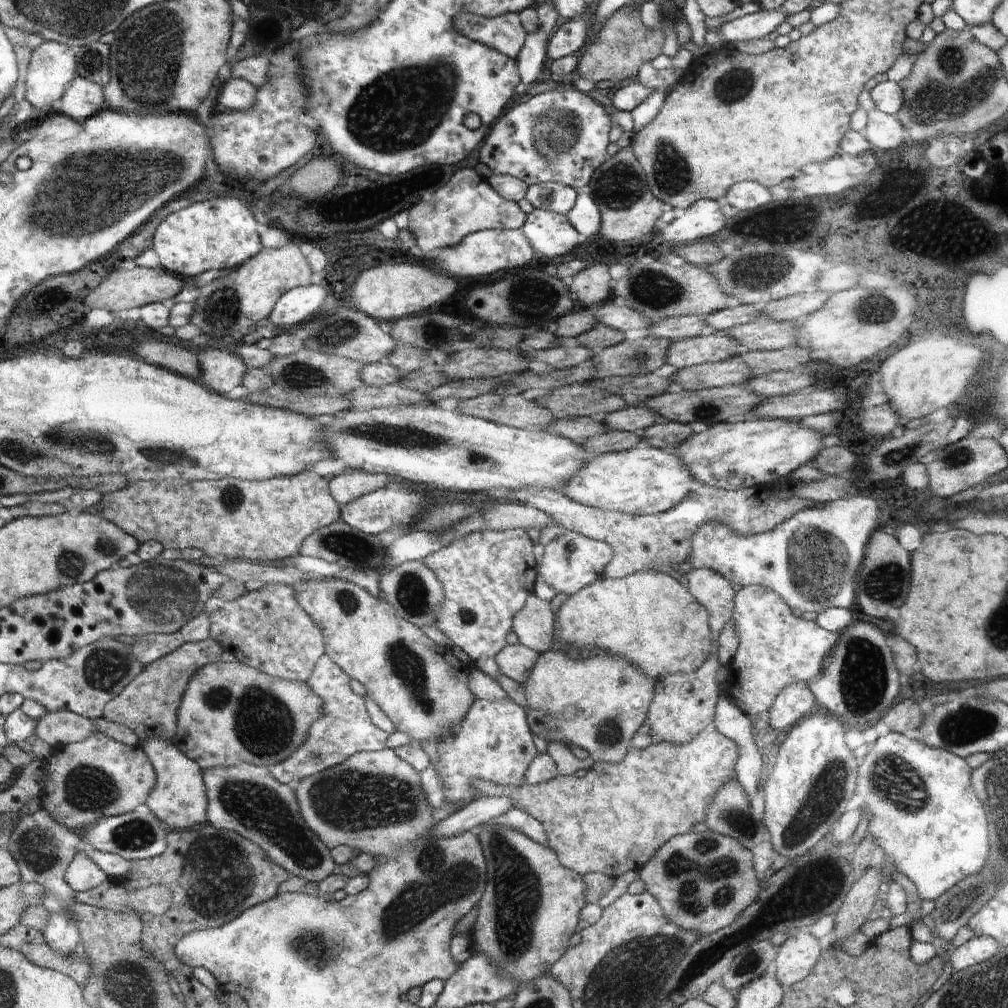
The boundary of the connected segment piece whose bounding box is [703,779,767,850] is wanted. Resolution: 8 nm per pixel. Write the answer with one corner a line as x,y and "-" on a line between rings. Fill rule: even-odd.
736,779
718,790
703,822
710,831
738,840
746,850
752,850
767,839
762,821
752,816
751,802

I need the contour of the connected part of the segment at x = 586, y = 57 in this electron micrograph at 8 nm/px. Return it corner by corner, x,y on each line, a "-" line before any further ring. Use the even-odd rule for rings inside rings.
626,8
619,9
606,20
600,34
596,37
592,36
584,47
577,72
582,79
593,80
595,83
611,80
618,84
622,80
636,77
638,68
644,62
655,60
661,54
663,43
664,34
660,26
654,30
646,30
637,13
630,14

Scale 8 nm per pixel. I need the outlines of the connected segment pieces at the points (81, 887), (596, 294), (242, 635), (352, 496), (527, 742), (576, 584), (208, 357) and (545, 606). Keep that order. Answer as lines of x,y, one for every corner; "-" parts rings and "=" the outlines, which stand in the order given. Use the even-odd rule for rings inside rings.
82,850
77,853
65,874
66,883
76,893
97,889
107,879
108,876
105,872
98,867
98,864
92,858
88,858
=
599,262
578,272
568,288
582,308
586,308
600,306
611,299
613,294
611,286
609,267
604,262
=
266,584
246,592
236,600
211,596
204,611
213,619
210,639
232,651
239,663
253,667
276,679
308,682
317,663
325,656
325,640
294,596
294,587
=
353,470
329,481
330,493
341,505
348,504
370,492
384,490
392,486
390,476
385,473
372,473
366,470
=
509,697
502,700
479,699
473,703
468,716
456,726
456,732
439,742
438,760
432,765
446,788
447,803
464,806
475,800
474,778
492,782
494,785
523,786
524,774
538,754
532,740
525,708
=
565,529
557,539
544,546
544,554
538,562
538,572
556,594
564,593
570,597
601,578
602,570
612,560
612,556
614,552
606,542
598,542
=
208,348
200,350
197,356
202,368
197,382
218,395
232,391
244,381
247,367
235,353
=
530,594
529,600
514,618
513,632
520,640
519,644
543,653
554,647
555,622
549,602
540,600
536,594

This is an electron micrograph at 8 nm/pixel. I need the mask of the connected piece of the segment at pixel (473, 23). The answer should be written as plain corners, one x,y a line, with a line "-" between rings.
462,14
462,18
458,18
458,30
462,30
462,34
470,34
466,38
480,40
510,58
518,56
526,38
526,30
518,14
504,14
496,18

